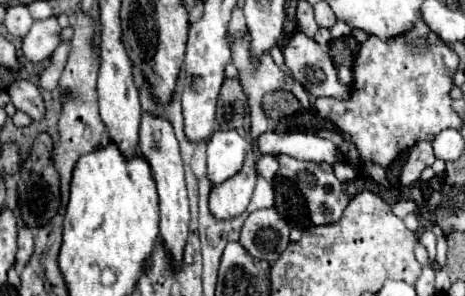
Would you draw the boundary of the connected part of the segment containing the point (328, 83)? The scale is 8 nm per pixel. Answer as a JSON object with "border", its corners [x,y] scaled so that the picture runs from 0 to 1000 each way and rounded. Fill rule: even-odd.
{"border":[[[634,105],[622,152],[609,166],[609,186],[630,267],[643,274],[665,321],[751,334],[755,301],[729,274],[712,186],[690,166],[677,132]]]}

